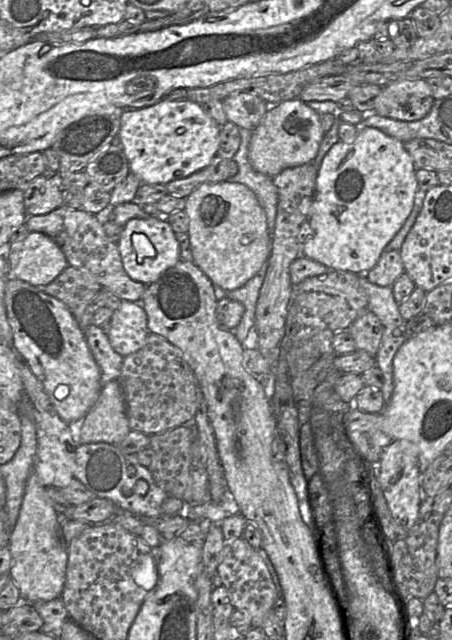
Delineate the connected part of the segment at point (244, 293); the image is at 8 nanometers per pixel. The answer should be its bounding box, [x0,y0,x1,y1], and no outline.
[214,261,268,343]

